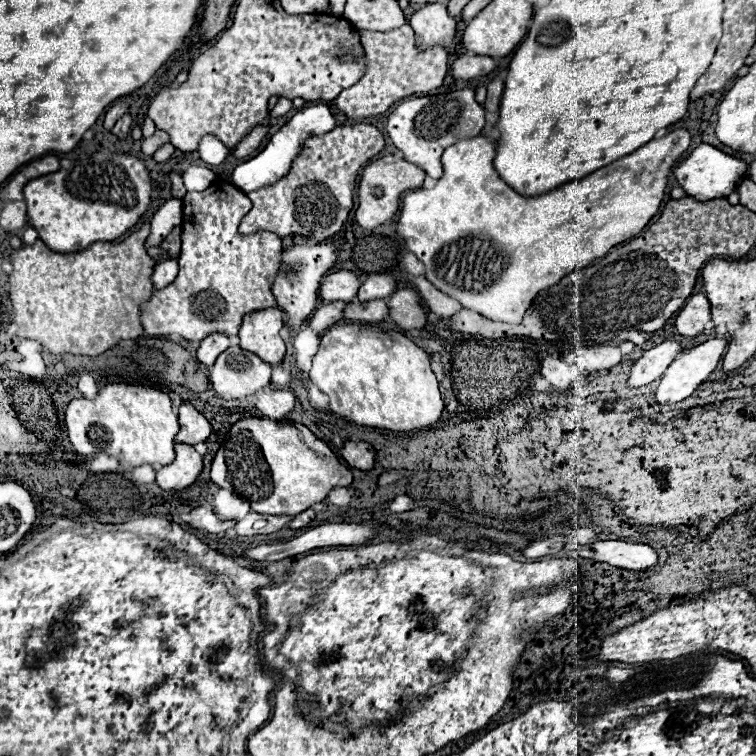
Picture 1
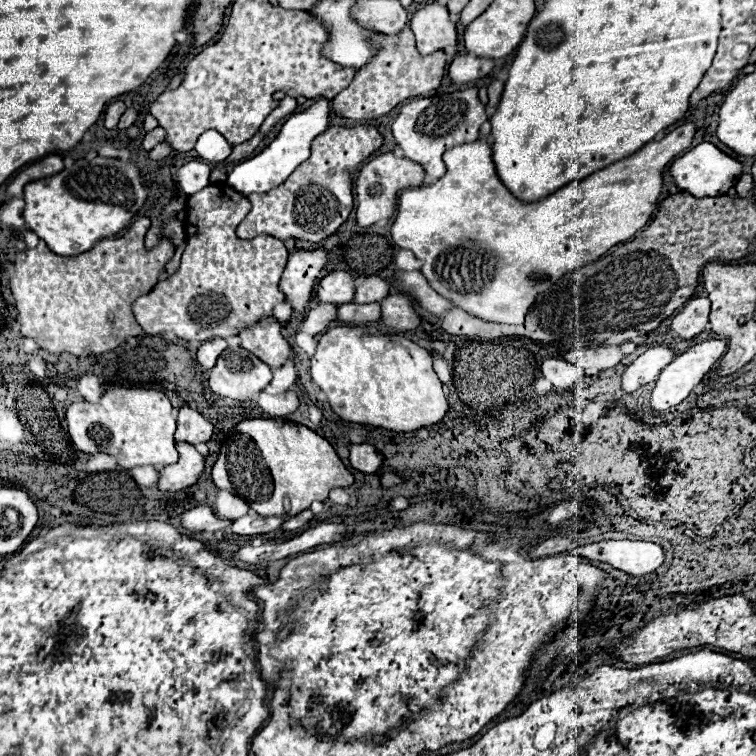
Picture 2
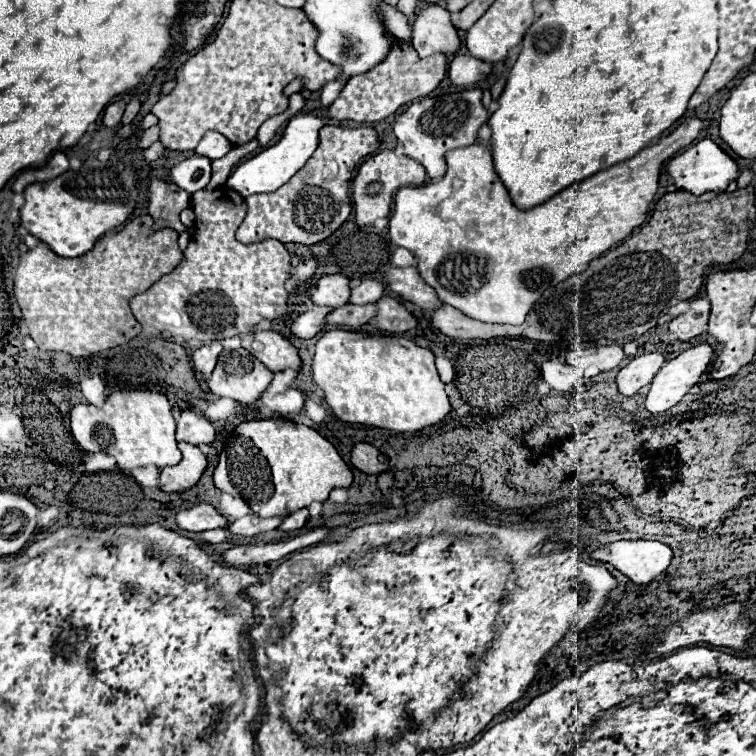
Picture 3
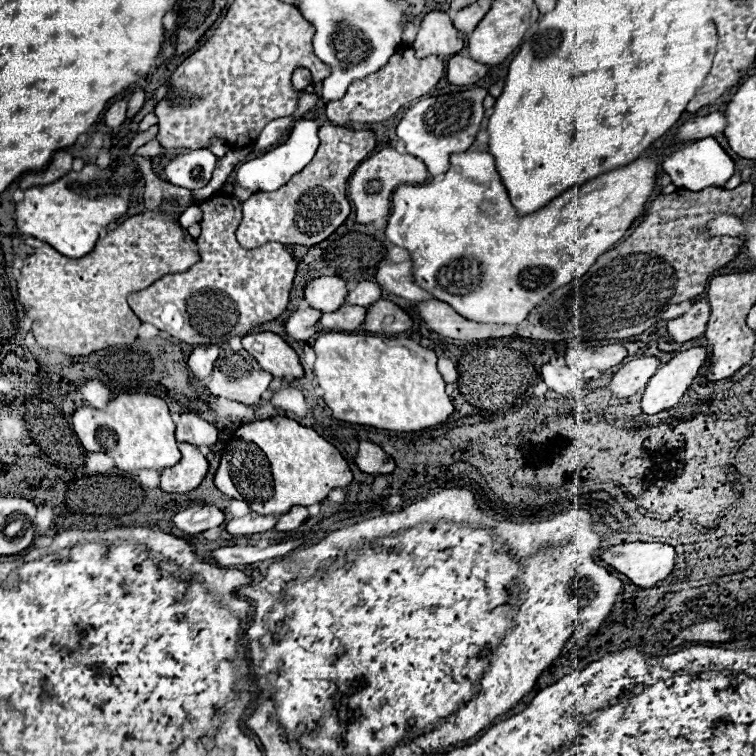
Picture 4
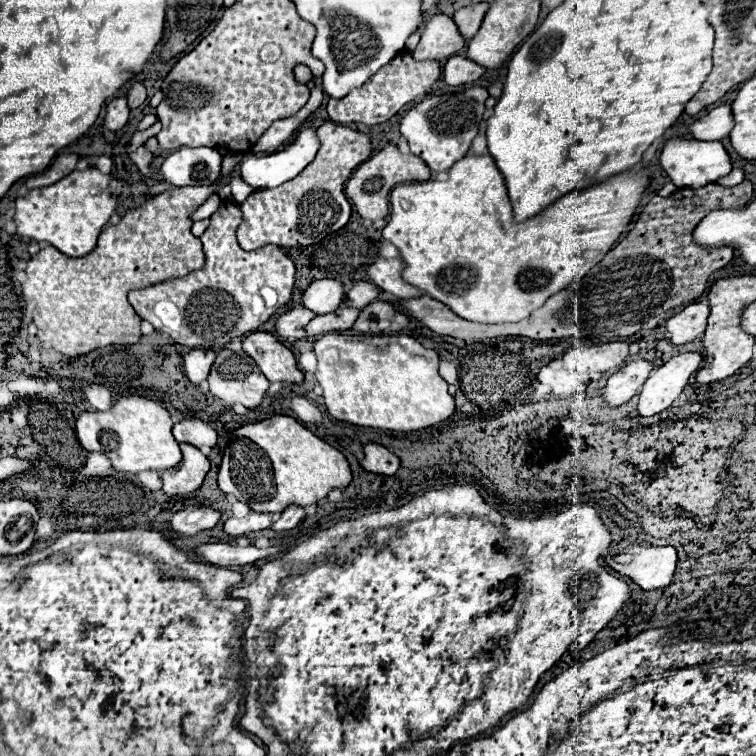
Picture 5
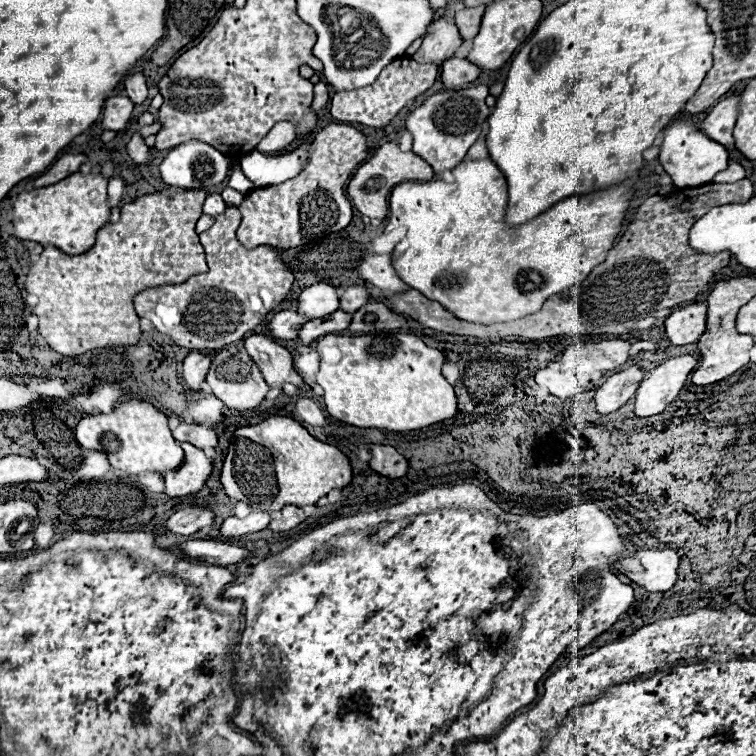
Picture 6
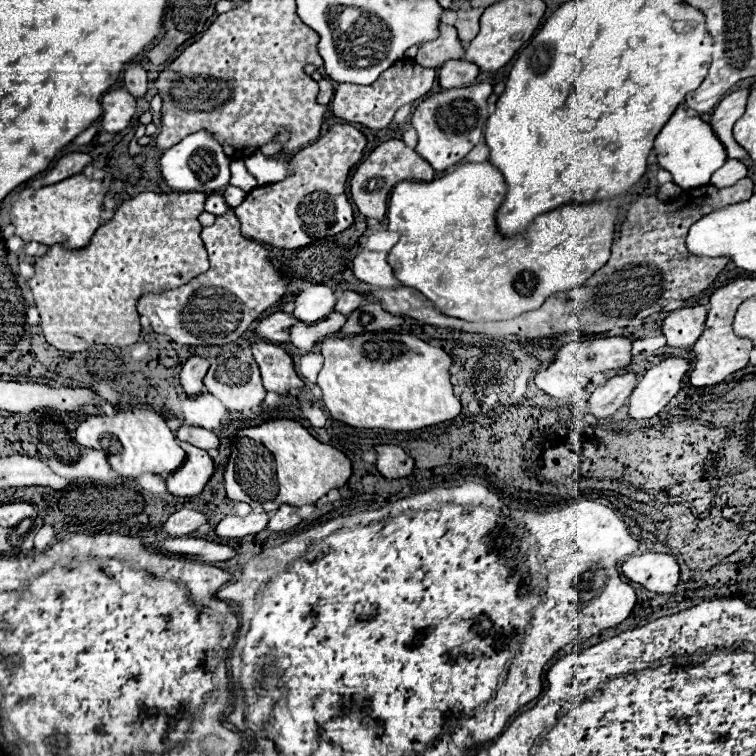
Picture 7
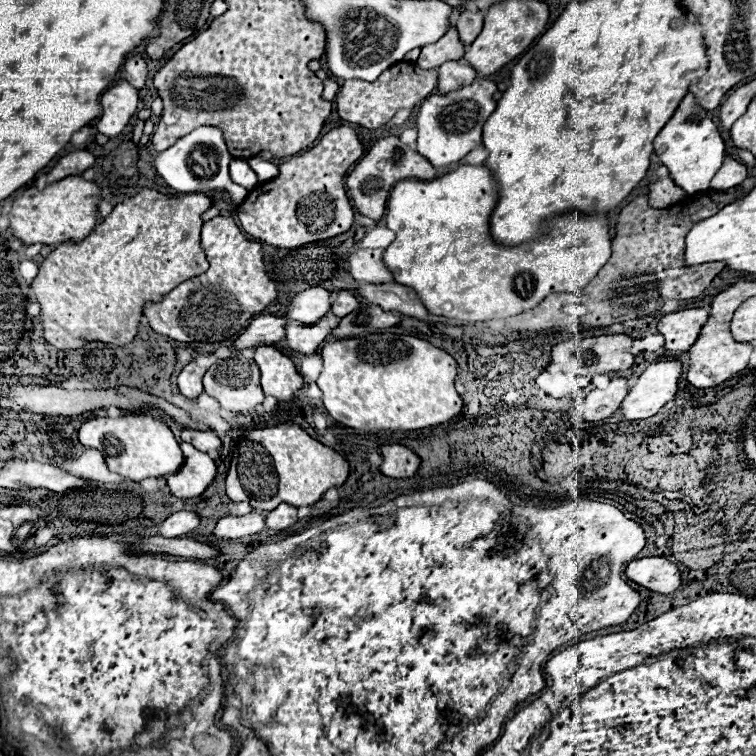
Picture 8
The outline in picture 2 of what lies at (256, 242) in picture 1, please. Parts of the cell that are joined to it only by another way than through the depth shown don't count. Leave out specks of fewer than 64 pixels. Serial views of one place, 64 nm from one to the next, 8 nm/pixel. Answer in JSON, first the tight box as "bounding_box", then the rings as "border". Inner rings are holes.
{"bounding_box":[132,182,288,342],"border":[[[226,182],[208,186],[186,200],[186,250],[180,260],[180,268],[166,280],[158,282],[148,294],[136,298],[132,310],[146,334],[164,334],[174,332],[186,342],[204,342],[212,338],[228,338],[240,334],[248,326],[260,322],[266,316],[272,316],[276,304],[284,302],[280,292],[280,278],[288,262],[288,250],[282,240],[272,236],[256,236],[254,240],[240,240],[236,236],[236,226],[244,220],[250,210],[246,196],[230,188]]]}

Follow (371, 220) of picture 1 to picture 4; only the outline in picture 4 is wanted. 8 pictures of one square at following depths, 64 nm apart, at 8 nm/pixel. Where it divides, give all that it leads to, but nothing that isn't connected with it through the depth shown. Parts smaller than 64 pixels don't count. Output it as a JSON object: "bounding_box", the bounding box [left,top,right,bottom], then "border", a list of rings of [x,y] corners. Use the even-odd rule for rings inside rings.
{"bounding_box":[348,148,428,224],"border":[[[384,148],[378,154],[374,154],[372,158],[364,160],[356,172],[352,174],[350,182],[348,182],[348,196],[356,206],[356,220],[360,224],[370,224],[378,218],[386,218],[390,214],[390,198],[392,192],[400,186],[400,184],[414,184],[414,182],[424,182],[428,178],[428,170],[426,166],[410,154],[400,154],[394,148]]]}

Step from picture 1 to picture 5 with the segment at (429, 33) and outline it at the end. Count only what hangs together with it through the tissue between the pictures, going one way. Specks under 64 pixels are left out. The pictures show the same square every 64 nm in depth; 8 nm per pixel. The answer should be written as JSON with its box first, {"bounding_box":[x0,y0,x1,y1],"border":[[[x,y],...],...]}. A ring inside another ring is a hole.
{"bounding_box":[412,14,466,62],"border":[[[436,14],[428,20],[422,30],[420,44],[412,52],[416,60],[438,60],[444,62],[448,54],[456,54],[466,40],[460,36],[454,20],[444,14]]]}

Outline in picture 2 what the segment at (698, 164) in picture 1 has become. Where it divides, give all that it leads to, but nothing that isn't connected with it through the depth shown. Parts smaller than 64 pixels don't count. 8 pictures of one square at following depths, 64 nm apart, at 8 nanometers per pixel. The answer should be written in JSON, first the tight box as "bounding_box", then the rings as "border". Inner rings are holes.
{"bounding_box":[670,142,742,198],"border":[[[700,142],[698,146],[694,146],[690,152],[686,152],[684,156],[676,158],[670,166],[670,174],[676,180],[676,186],[682,192],[688,192],[696,198],[704,198],[704,196],[716,196],[716,194],[726,194],[736,180],[742,174],[742,164],[736,162],[734,158],[730,158],[728,154],[724,154],[722,150],[718,150],[712,142]]]}

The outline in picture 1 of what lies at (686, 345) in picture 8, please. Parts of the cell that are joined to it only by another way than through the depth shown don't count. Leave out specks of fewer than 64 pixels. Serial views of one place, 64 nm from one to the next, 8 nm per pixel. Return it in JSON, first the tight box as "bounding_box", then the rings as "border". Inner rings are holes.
{"bounding_box":[674,292,710,338],"border":[[[698,292],[692,294],[684,304],[684,308],[678,312],[674,328],[678,330],[678,334],[692,338],[698,336],[708,322],[710,322],[710,302],[702,292]]]}

